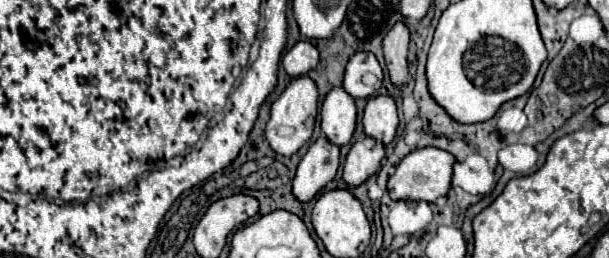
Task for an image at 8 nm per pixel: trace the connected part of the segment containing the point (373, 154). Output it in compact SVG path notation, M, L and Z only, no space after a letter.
M365 138L361 142L355 142L343 166L343 180L347 182L347 186L357 188L369 176L373 176L379 170L383 156L385 156L385 148L377 144L377 140Z

